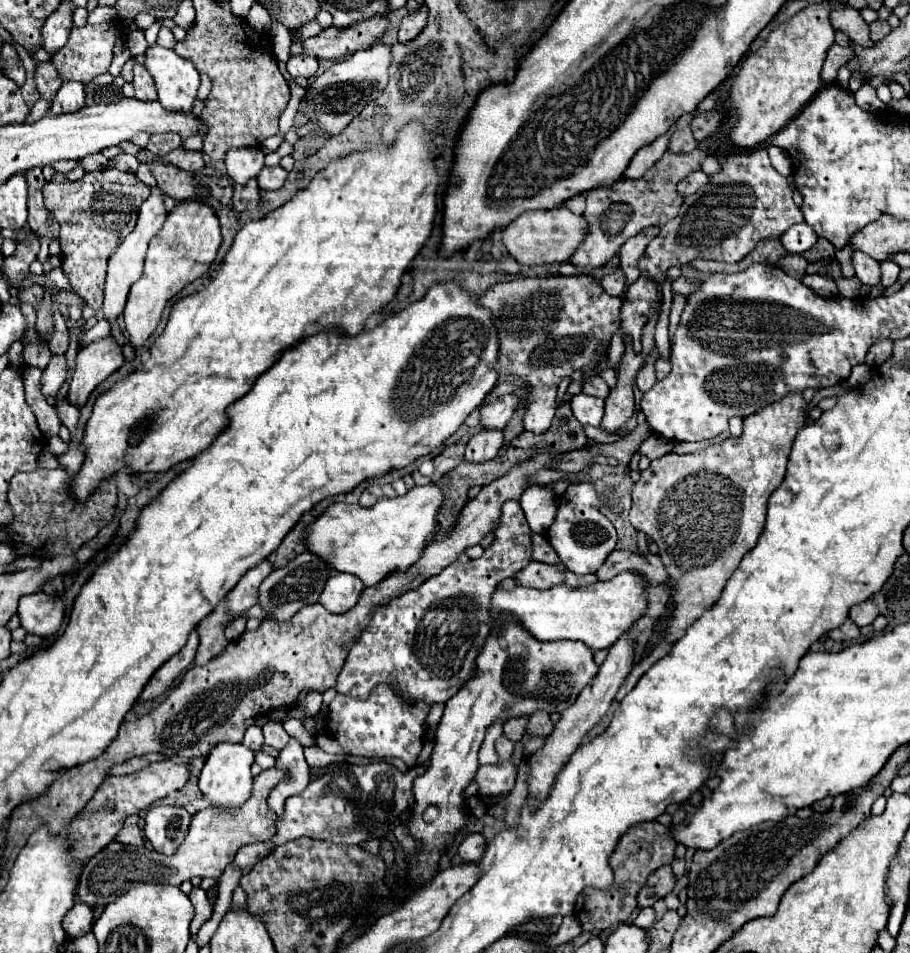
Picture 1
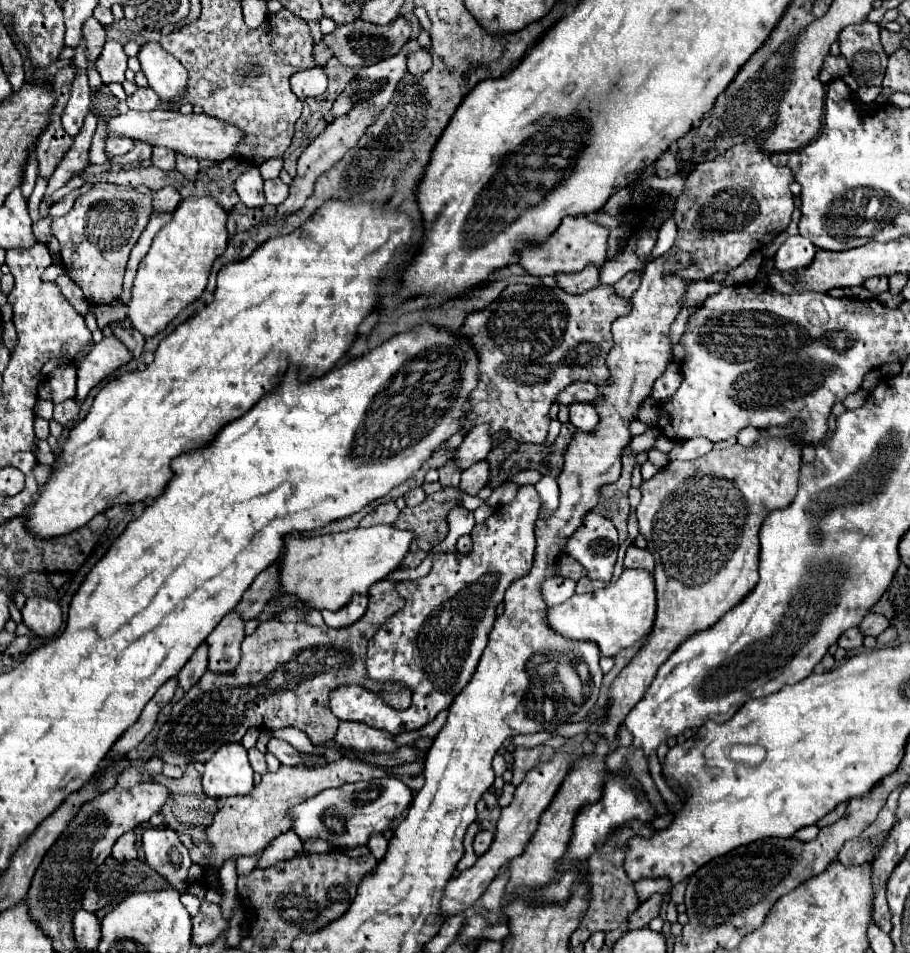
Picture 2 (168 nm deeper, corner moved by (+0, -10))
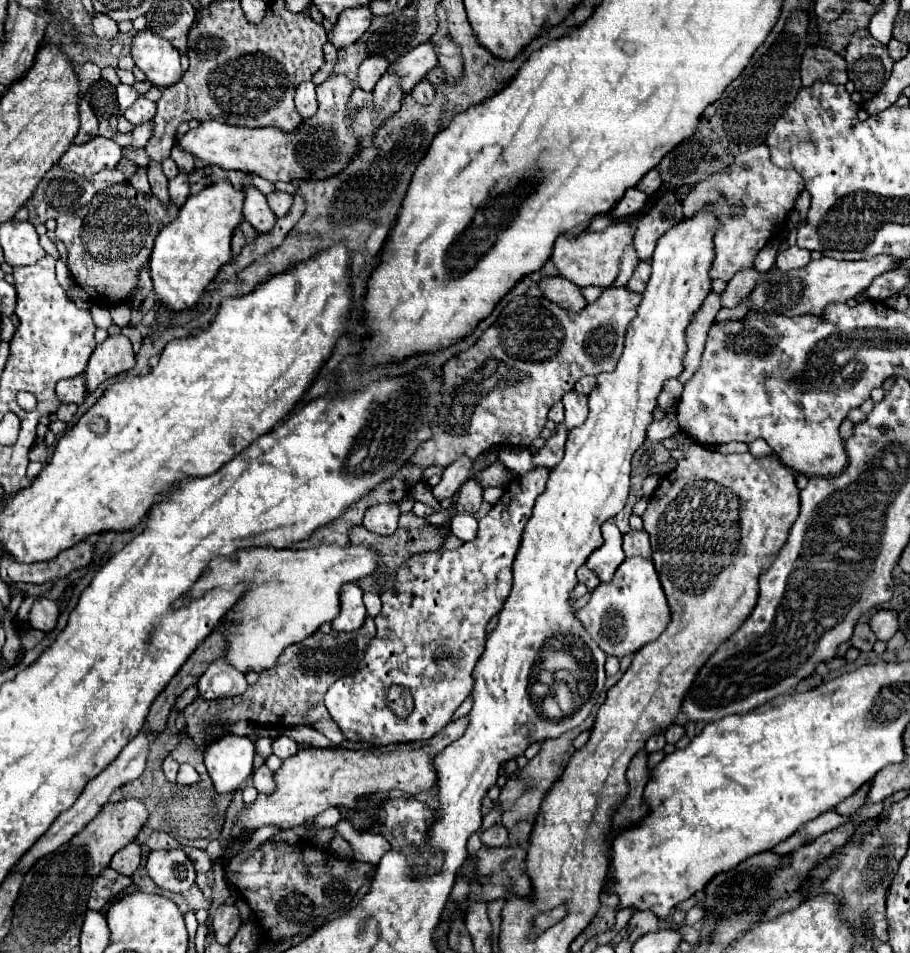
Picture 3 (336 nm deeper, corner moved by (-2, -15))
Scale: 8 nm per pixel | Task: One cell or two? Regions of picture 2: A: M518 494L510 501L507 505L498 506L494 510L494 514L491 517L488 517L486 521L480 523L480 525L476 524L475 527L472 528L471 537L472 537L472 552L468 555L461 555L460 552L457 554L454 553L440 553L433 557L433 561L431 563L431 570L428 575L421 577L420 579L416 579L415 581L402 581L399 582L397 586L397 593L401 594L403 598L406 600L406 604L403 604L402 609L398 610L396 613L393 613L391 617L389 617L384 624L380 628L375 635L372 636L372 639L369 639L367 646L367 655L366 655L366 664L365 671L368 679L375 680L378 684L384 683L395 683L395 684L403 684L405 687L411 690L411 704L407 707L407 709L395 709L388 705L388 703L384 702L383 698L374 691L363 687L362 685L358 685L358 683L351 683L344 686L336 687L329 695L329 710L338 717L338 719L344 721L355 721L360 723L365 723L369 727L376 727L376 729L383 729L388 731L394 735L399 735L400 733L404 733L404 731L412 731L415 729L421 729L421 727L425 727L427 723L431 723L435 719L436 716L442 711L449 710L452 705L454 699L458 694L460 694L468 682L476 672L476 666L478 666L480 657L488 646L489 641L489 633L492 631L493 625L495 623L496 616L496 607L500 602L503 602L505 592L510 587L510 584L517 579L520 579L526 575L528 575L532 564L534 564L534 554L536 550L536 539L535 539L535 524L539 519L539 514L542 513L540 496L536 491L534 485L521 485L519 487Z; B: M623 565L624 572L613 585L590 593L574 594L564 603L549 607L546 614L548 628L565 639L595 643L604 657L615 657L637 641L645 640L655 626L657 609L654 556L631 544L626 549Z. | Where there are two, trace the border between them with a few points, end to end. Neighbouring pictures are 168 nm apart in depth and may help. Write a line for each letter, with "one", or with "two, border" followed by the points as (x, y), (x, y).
A: one
B: two, border (624, 570), (626, 568), (641, 568), (652, 574)

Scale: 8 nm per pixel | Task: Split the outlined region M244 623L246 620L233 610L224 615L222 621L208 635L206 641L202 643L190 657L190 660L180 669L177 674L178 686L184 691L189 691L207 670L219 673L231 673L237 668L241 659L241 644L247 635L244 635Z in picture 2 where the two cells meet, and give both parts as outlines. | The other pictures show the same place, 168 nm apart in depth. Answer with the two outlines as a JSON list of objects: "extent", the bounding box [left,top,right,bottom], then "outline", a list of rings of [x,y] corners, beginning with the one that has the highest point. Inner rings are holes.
[{"extent":[208,610,246,673],"outline":[[[233,610],[224,615],[222,621],[208,635],[208,670],[219,673],[231,673],[241,659],[241,644],[246,620]]]},{"extent":[177,642,208,691],"outline":[[[204,642],[177,674],[178,686],[189,691],[208,670],[208,645]]]}]

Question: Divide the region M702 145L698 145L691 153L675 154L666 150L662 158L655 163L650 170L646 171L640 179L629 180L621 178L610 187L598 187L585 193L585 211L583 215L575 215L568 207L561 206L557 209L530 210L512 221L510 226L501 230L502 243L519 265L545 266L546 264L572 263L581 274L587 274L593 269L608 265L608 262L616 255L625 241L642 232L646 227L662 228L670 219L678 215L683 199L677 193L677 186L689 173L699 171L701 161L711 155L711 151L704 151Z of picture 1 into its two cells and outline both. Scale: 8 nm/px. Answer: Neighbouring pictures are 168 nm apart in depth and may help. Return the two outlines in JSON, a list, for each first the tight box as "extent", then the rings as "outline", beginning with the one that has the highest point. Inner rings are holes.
[{"extent":[572,145,711,274],"outline":[[[698,145],[691,153],[675,154],[666,150],[662,158],[646,171],[640,179],[629,180],[621,178],[610,187],[598,187],[585,193],[585,211],[583,217],[589,223],[589,231],[585,241],[572,254],[572,263],[581,274],[587,274],[593,269],[608,265],[625,241],[642,232],[646,227],[662,228],[670,219],[678,215],[683,199],[677,193],[677,186],[689,173],[699,171],[701,161],[711,155]]]},{"extent":[501,207,589,266],"outline":[[[568,207],[557,209],[530,210],[512,221],[510,226],[501,230],[502,243],[519,265],[545,266],[546,264],[563,264],[569,261],[578,246],[585,241],[589,223],[583,215],[575,215]]]}]

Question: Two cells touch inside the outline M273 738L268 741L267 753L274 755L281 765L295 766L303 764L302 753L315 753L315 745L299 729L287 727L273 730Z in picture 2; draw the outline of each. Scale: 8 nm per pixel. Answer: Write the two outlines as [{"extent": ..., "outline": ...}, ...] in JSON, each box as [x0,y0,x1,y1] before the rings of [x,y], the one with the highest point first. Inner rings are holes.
[{"extent":[273,727,315,754],"outline":[[[287,727],[285,729],[273,730],[273,738],[280,738],[293,745],[299,752],[305,754],[315,753],[315,745],[310,742],[308,736],[299,729]]]},{"extent":[267,738,303,766],"outline":[[[272,738],[267,744],[267,753],[274,755],[274,758],[281,765],[295,766],[303,764],[300,752],[287,741]]]}]

